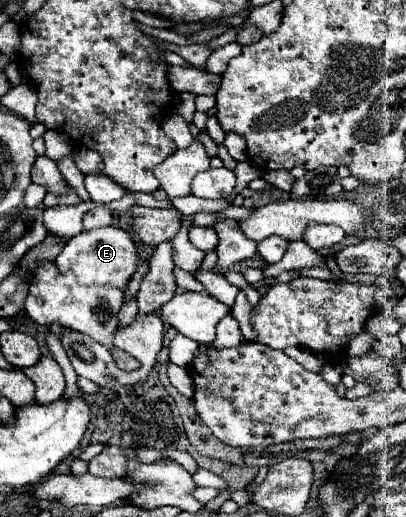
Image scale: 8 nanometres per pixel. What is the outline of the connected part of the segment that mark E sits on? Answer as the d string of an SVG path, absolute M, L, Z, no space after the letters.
M113 226L87 230L87 232L73 236L55 260L55 264L61 272L71 270L79 278L81 284L101 284L101 286L113 284L119 288L125 288L129 284L139 262L141 262L141 256L137 252L137 246L131 240L129 232L125 232L121 228L113 228Z

